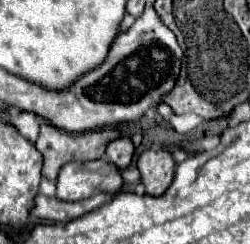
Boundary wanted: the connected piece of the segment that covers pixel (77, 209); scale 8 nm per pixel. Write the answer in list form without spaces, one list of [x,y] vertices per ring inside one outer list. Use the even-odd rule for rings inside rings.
[[[38,194],[30,216],[40,218],[40,220],[50,220],[50,222],[68,222],[68,220],[74,220],[74,218],[102,206],[104,202],[106,202],[106,194],[96,194],[82,202],[64,202],[58,198],[48,198],[48,196]]]

